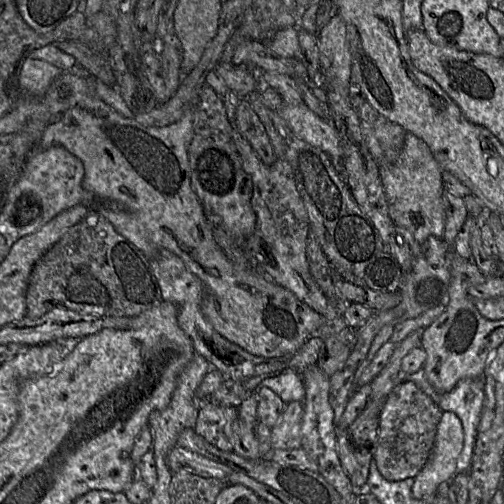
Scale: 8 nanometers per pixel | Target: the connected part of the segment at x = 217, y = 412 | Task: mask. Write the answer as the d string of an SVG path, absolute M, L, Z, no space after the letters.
M209 399L198 404L194 430L209 443L226 452L233 450L234 423L238 419L237 409L219 406Z

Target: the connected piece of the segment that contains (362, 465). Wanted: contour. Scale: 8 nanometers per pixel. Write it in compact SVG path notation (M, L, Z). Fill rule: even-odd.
M340 424L336 427L337 453L340 463L351 481L353 489L366 489L372 458L368 452L355 454L351 451L346 429Z

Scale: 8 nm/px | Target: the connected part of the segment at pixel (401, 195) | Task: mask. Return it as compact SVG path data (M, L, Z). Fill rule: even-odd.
M407 134L402 152L395 163L379 168L390 217L396 226L412 233L421 244L429 237L443 238L444 235L446 190L442 173L427 144L412 134Z

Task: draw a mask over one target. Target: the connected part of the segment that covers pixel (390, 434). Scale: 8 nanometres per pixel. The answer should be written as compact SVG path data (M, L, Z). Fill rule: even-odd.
M410 377L401 380L384 401L373 453L373 461L380 474L389 481L414 478L425 466L432 451L440 408Z

